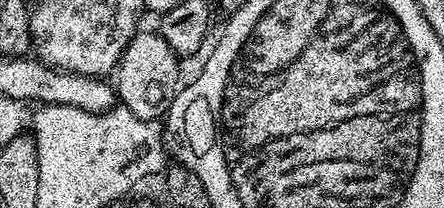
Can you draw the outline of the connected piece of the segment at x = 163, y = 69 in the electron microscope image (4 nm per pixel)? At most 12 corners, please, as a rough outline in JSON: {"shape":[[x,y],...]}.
{"shape":[[137,32],[114,73],[119,104],[160,121],[181,62],[159,32]]}

